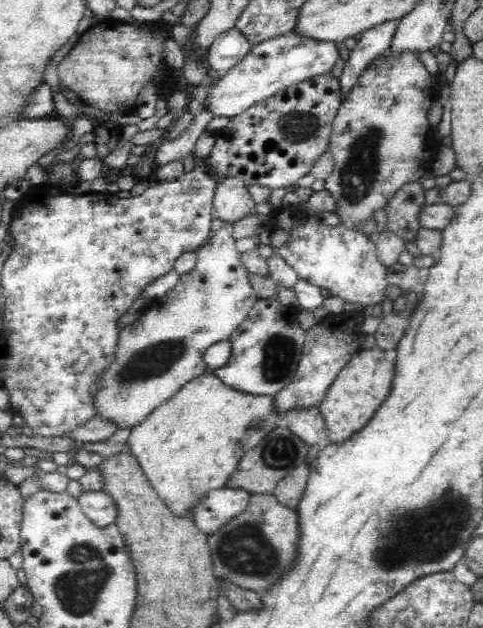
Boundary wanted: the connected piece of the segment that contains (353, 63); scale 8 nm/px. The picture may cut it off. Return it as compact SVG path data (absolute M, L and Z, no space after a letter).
M391 20L391 22L383 22L383 24L373 26L373 28L369 28L369 30L363 32L363 38L357 42L355 50L349 52L351 58L349 58L349 62L345 62L345 70L343 70L341 78L339 78L341 92L343 92L341 102L345 102L347 94L351 92L351 88L357 82L357 78L361 76L361 72L377 56L385 54L391 48L397 28L399 28L399 20Z

